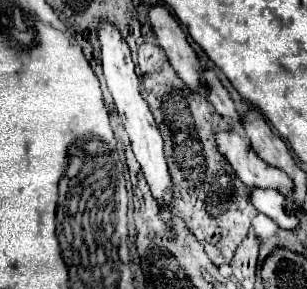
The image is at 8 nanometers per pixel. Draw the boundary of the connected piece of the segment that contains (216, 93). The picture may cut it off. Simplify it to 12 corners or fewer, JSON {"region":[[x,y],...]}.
{"region":[[205,71],[207,99],[221,117],[241,121],[227,89],[213,71]]}

